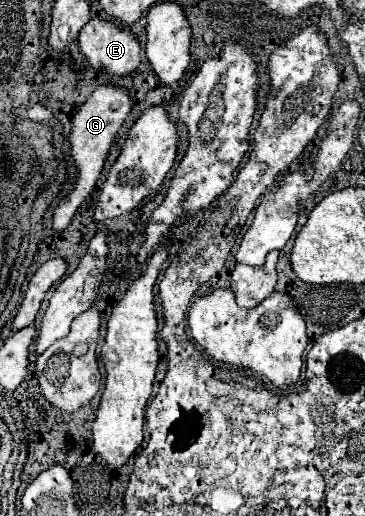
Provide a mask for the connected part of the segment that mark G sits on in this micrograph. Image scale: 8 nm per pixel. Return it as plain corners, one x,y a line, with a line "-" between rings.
104,83
104,85
96,87
96,91
88,97
88,101
82,105
82,109
74,115
74,119
72,119
74,127
72,127
72,135
70,135
70,143
72,143
70,155
76,161
80,177
78,177
76,189
54,211
54,217
52,217
52,231
54,233
64,231
70,225
70,219
74,217
76,209
94,191
96,181
98,181
98,177
104,169
108,151
112,147
112,141
114,141
116,133
120,131
122,123
126,121
126,117
130,115
132,105
134,105
134,101
132,101
132,97
128,95
128,91
124,87
118,87
114,83

